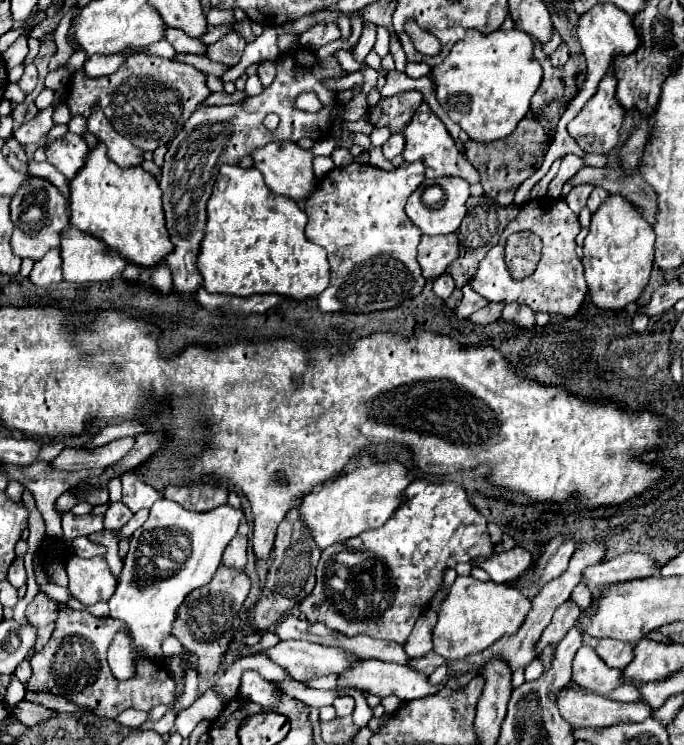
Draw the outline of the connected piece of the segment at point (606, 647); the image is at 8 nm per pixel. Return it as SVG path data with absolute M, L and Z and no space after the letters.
M613 638L599 640L595 652L607 666L617 668L617 670L623 670L633 660L633 646L621 640L613 640Z

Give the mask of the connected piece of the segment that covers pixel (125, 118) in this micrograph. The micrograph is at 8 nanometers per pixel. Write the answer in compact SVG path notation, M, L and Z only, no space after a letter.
M131 54L125 64L111 76L89 78L83 70L75 72L69 80L69 96L67 106L71 114L89 116L91 106L99 102L107 120L115 126L115 130L131 140L133 146L143 152L165 146L173 140L173 136L181 130L181 124L211 96L207 88L207 78L203 72L189 64L179 64L159 56L147 54Z

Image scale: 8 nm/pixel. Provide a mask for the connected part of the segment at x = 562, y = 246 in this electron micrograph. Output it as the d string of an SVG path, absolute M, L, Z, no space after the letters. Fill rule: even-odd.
M541 198L541 200L529 200L527 204L521 206L519 214L509 222L505 232L499 238L499 244L493 246L487 256L481 260L477 274L469 282L475 292L479 292L483 298L491 302L523 302L527 304L533 312L549 312L549 314L561 314L561 316L575 316L575 312L581 308L583 298L585 298L585 274L583 274L583 264L575 254L575 236L579 234L581 226L577 220L577 214L571 212L565 204L563 198L551 200L551 198ZM519 230L531 230L535 232L541 242L543 242L543 256L535 268L535 272L525 278L525 280L515 280L509 274L509 268L505 264L505 240L509 234L519 232Z

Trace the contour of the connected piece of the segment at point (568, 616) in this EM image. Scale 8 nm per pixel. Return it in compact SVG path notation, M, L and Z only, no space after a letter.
M573 600L563 602L563 604L555 610L551 624L543 630L543 634L541 634L541 644L537 646L537 652L541 652L541 650L545 648L545 644L559 644L559 640L563 640L563 636L565 636L567 630L577 622L579 616L581 616L581 608L579 608Z

